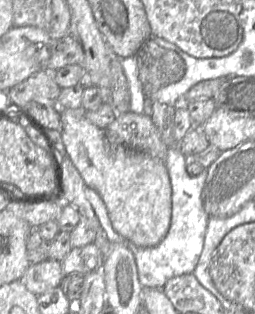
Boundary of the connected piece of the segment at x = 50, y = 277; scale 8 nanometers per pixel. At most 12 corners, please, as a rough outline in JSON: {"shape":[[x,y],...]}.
{"shape":[[61,261],[30,264],[20,280],[38,296],[59,286]]}

